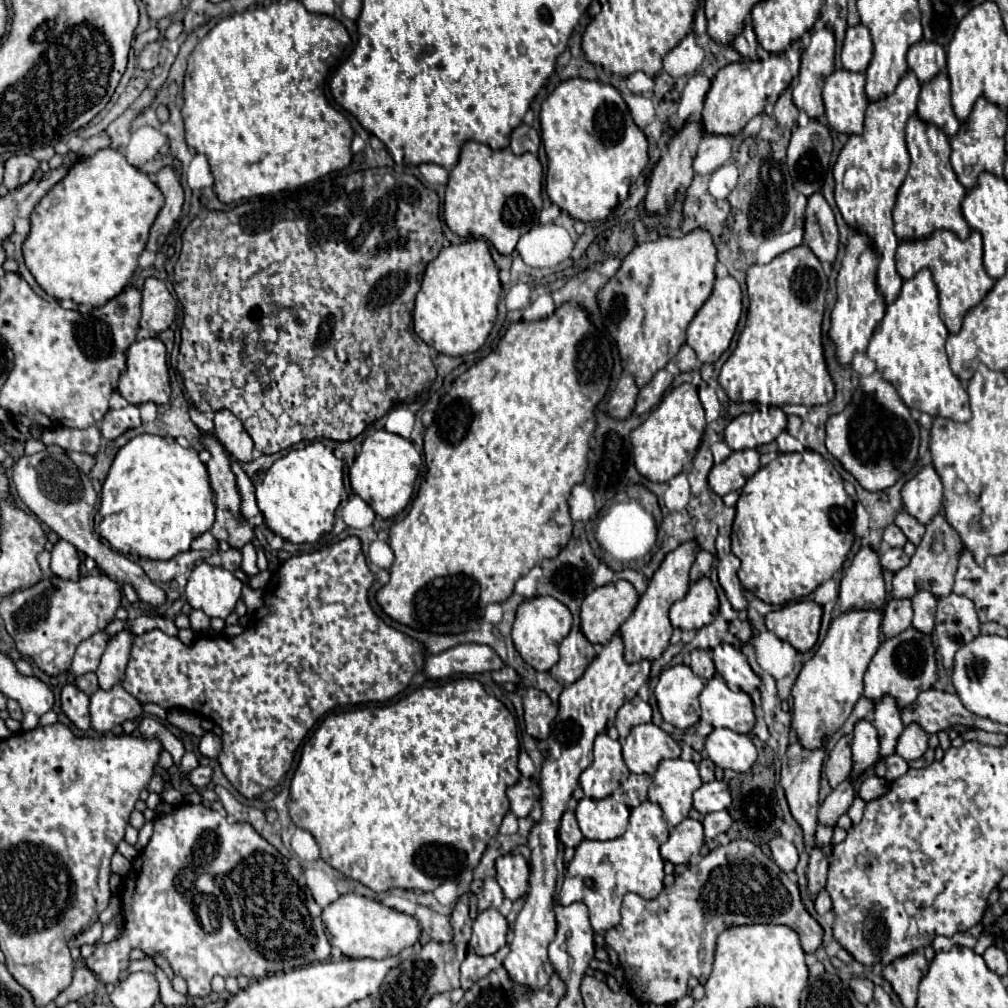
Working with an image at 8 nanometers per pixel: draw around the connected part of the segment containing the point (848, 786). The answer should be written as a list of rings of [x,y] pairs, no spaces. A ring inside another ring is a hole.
[[[846,779],[824,799],[822,807],[818,809],[818,821],[834,827],[838,817],[848,811],[852,801],[854,801],[854,787],[852,787],[852,781]]]

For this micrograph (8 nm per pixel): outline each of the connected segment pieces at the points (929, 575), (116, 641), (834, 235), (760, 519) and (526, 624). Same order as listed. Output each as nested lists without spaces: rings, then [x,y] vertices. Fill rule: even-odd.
[[[936,513],[934,519],[926,525],[926,535],[922,537],[914,557],[910,559],[910,565],[906,565],[904,569],[900,569],[894,575],[892,597],[898,597],[898,599],[900,597],[912,597],[918,589],[930,589],[938,597],[948,595],[952,585],[954,585],[954,573],[956,573],[958,555],[962,549],[964,549],[964,545],[962,545],[958,531],[946,521],[946,517],[942,513]],[[952,537],[954,537],[954,545],[952,545]]]
[[[128,629],[118,631],[108,641],[100,667],[96,669],[98,683],[102,689],[110,689],[112,685],[116,685],[118,681],[124,679],[124,669],[130,659],[130,651],[132,651],[132,641],[134,641],[134,633]]]
[[[822,193],[808,197],[806,221],[804,221],[804,243],[812,253],[826,263],[834,263],[838,253],[838,227],[834,213]]]
[[[806,449],[804,453],[780,453],[768,465],[760,467],[742,487],[736,503],[736,519],[732,527],[732,553],[740,559],[738,579],[744,589],[772,605],[784,605],[808,597],[818,585],[828,581],[842,569],[854,541],[854,501],[844,491],[840,473],[820,453]]]
[[[550,595],[532,597],[520,603],[512,625],[512,641],[516,651],[522,655],[526,663],[530,663],[536,671],[550,671],[558,663],[558,647],[562,639],[568,635],[572,627],[572,613],[570,609]]]

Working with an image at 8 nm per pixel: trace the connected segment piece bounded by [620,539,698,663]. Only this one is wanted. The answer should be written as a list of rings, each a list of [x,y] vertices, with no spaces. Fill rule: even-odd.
[[[690,539],[682,545],[678,545],[674,551],[670,551],[664,561],[660,563],[660,567],[656,569],[656,573],[652,575],[646,593],[640,597],[634,613],[624,621],[624,625],[620,627],[620,635],[624,639],[624,657],[626,661],[634,663],[640,659],[658,659],[662,655],[662,651],[668,647],[670,643],[670,635],[672,635],[672,623],[668,619],[668,611],[672,607],[672,603],[676,599],[682,599],[688,591],[688,583],[690,583],[690,567],[696,559],[696,551],[698,551],[698,543],[696,539]]]

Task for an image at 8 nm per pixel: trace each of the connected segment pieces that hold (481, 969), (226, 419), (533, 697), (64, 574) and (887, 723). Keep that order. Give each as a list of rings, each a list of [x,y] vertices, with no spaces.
[[[504,945],[498,953],[486,955],[486,957],[476,955],[476,953],[468,953],[466,959],[464,959],[464,963],[462,963],[462,969],[460,969],[460,971],[462,971],[462,977],[460,977],[462,989],[464,989],[464,991],[470,989],[474,981],[486,977],[492,969],[502,967],[502,961],[506,959],[508,953],[510,953],[510,945]]]
[[[216,411],[214,417],[214,429],[216,437],[226,445],[226,449],[232,453],[236,461],[252,461],[252,451],[254,451],[254,441],[246,433],[242,421],[234,417],[230,411]]]
[[[534,687],[526,689],[524,695],[524,723],[528,735],[534,739],[548,739],[552,721],[558,713],[558,707],[550,701],[550,697]]]
[[[58,541],[52,549],[52,575],[64,581],[78,581],[80,579],[80,563],[78,551],[68,541]]]
[[[882,695],[874,703],[874,727],[880,733],[880,753],[884,757],[892,755],[896,747],[896,739],[900,737],[900,731],[904,729],[898,703],[892,695]]]

